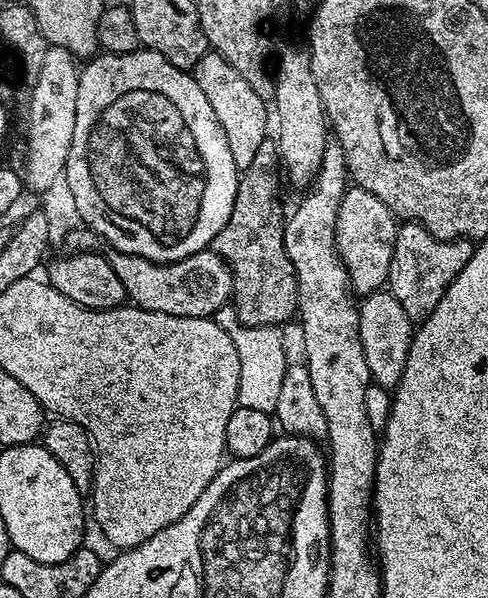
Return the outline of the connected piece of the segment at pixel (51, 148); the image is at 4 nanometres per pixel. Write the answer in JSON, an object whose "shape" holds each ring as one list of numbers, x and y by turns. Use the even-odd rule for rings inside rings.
{"shape":[[49,45,42,71,38,71,38,79,31,82,32,98,28,101,28,158,22,168,22,177,29,190,48,189,64,176,70,143,74,143,80,71,81,66,70,51]]}

